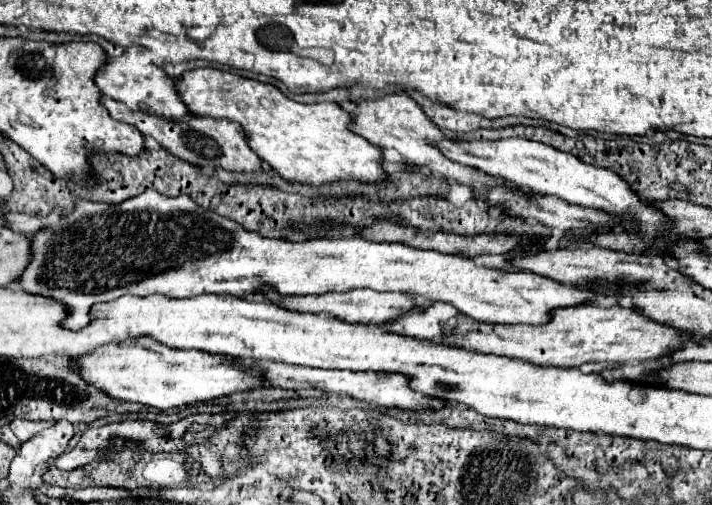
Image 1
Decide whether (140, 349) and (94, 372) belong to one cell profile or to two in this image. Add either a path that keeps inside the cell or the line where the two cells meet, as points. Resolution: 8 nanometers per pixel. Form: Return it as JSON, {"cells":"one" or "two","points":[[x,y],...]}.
{"cells":"one","points":[[115,360]]}

